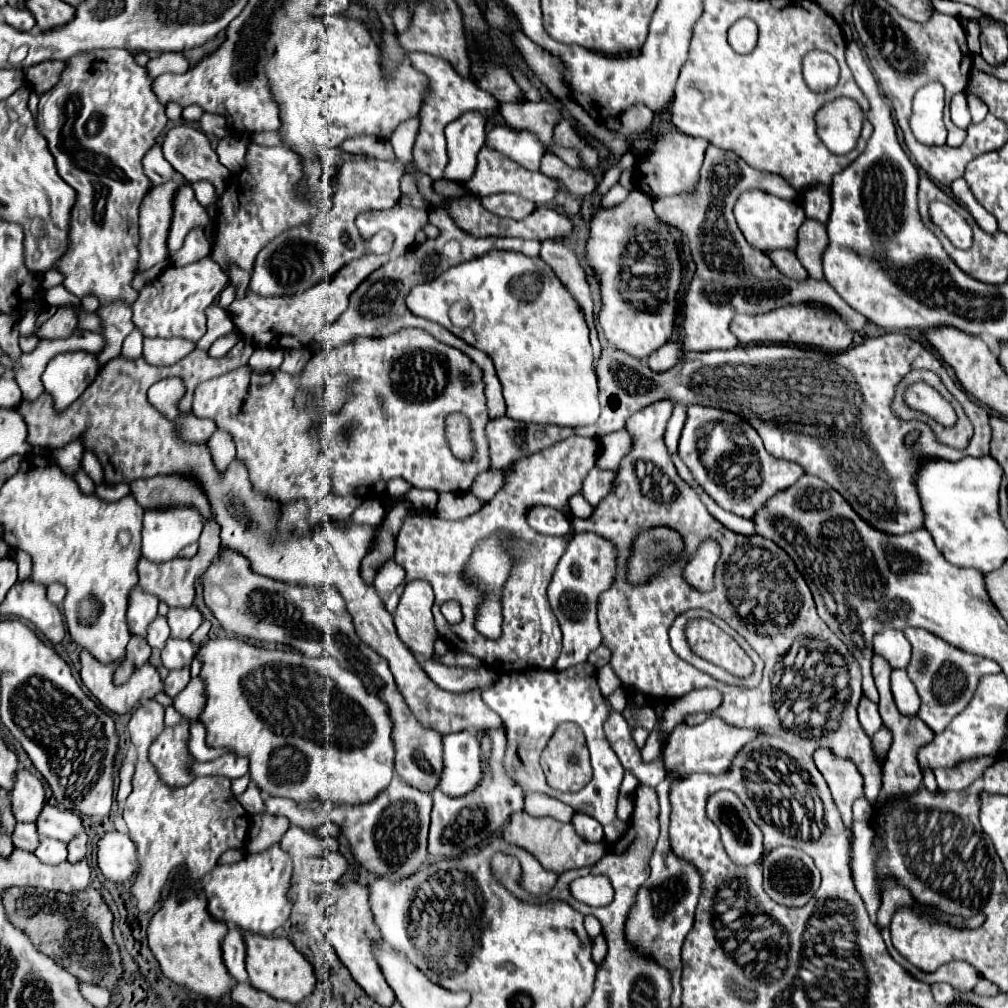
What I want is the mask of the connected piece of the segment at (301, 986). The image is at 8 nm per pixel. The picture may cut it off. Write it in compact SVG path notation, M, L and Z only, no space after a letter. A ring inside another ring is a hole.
M244 933L246 939L246 971L250 975L252 987L258 991L270 993L270 997L290 1001L294 1005L302 1003L306 997L314 993L316 975L312 965L294 949L288 939L278 937L262 937L254 933Z

